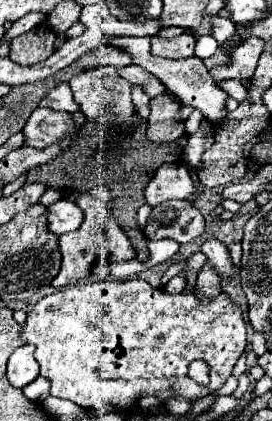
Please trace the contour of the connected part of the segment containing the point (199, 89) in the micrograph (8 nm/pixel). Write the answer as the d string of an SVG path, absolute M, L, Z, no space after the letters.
M143 36L143 38L111 38L105 44L115 46L119 50L123 50L125 54L129 54L133 58L133 64L137 64L137 66L145 68L147 72L151 72L155 78L159 78L163 82L163 86L169 92L173 92L175 96L179 96L187 106L193 106L193 108L201 110L203 116L207 116L215 126L219 126L223 122L223 116L227 114L227 110L225 110L227 94L213 82L213 78L207 72L203 60L197 58L197 56L191 56L191 58L185 58L185 60L169 60L169 58L153 56L149 52L147 40L149 40L147 36Z

